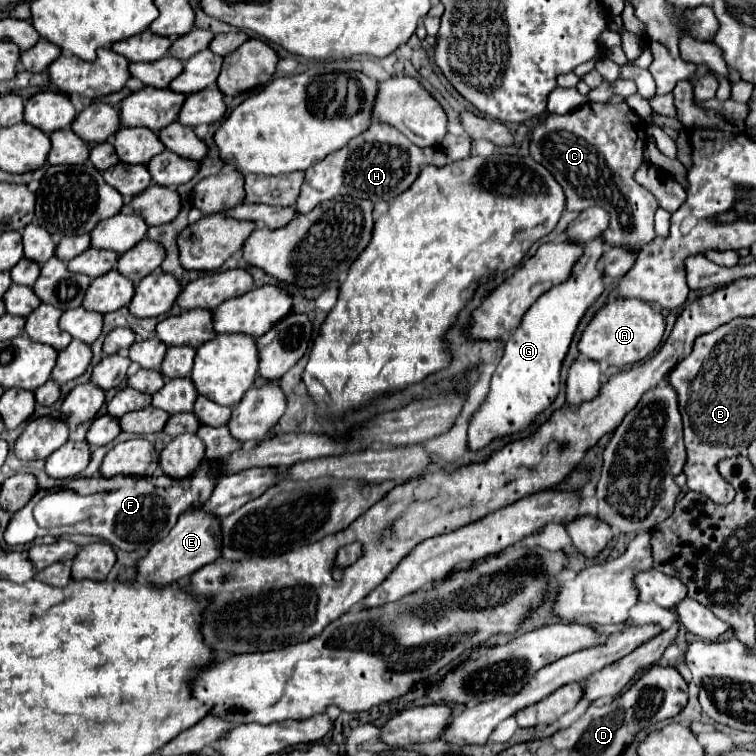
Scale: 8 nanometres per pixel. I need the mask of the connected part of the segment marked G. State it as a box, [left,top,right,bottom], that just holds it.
[468,237,608,451]

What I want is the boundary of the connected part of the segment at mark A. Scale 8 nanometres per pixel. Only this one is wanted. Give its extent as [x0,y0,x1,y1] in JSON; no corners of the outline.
[578,299,664,367]

